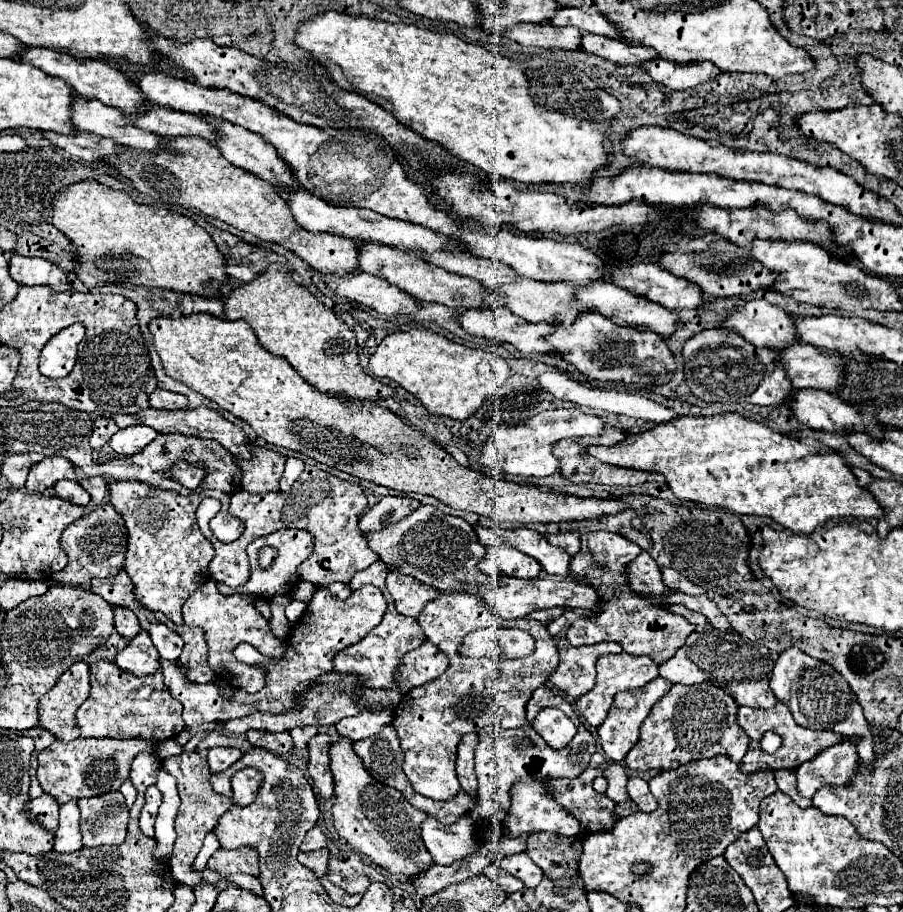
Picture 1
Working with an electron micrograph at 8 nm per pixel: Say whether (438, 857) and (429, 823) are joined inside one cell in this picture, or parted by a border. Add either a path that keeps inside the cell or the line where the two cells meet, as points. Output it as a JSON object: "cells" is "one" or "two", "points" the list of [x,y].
{"cells":"one","points":[[434,848]]}

